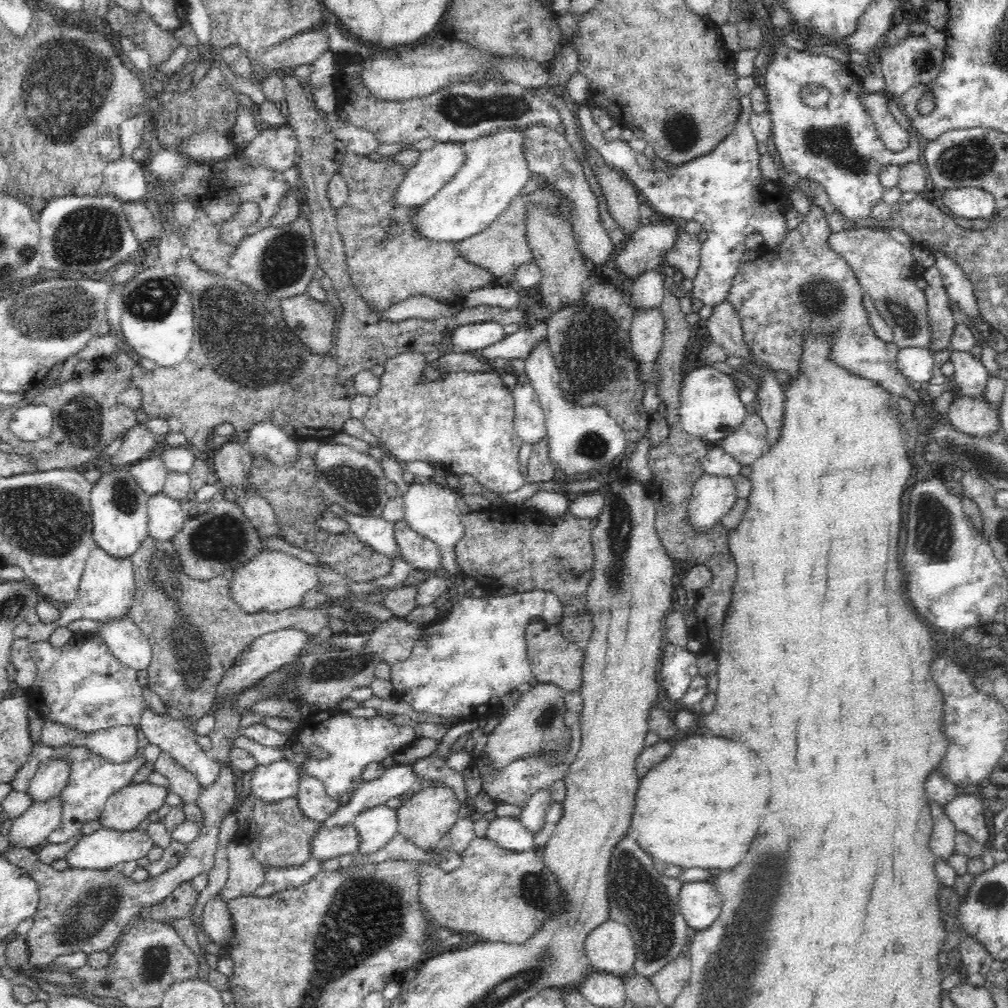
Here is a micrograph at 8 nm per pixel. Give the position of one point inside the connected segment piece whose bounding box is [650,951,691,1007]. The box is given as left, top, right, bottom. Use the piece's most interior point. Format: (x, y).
(669, 980)

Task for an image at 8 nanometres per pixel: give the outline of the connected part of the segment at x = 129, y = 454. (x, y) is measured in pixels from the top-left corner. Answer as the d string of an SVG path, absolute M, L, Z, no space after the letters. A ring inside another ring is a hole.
M138 423L126 433L122 446L118 448L110 463L114 467L129 467L136 464L147 458L146 454L156 450L156 439L157 437L144 423Z

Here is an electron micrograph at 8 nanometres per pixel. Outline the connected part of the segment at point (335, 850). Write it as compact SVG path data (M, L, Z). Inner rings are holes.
M353 825L324 826L312 834L311 856L318 861L326 861L347 854L356 854L360 844L358 834Z

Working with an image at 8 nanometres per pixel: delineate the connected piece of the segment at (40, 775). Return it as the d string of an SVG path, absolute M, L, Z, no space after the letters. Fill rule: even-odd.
M58 758L45 760L32 778L27 794L34 804L48 802L59 797L64 791L68 776L69 768L65 760Z

